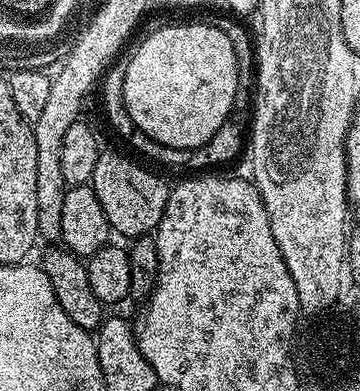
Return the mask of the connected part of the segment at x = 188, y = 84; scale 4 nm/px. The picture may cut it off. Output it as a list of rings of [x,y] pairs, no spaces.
[[[216,23],[210,24],[169,24],[166,28],[157,28],[137,49],[133,52],[133,57],[125,64],[125,81],[123,82],[123,98],[125,99],[125,109],[131,116],[131,122],[143,134],[155,138],[155,142],[163,142],[163,146],[175,146],[176,148],[188,148],[190,150],[203,146],[223,126],[223,122],[228,118],[233,110],[235,94],[237,93],[237,63],[235,62],[235,50],[231,50],[231,38],[223,34],[223,30],[217,28]]]

